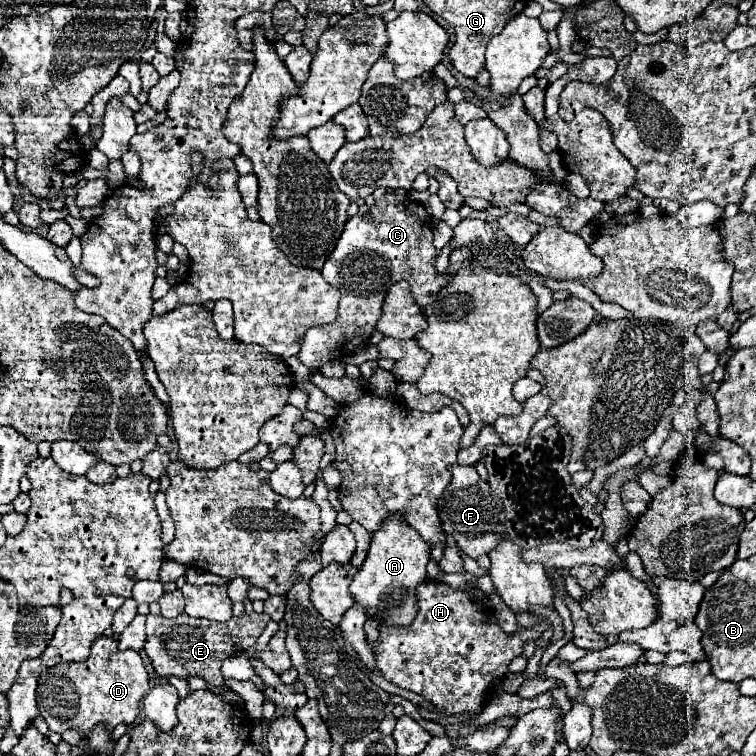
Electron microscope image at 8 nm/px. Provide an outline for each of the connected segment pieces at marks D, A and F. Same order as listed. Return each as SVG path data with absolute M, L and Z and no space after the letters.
M100 636L92 644L88 660L78 664L58 664L46 668L38 678L38 710L50 732L76 730L88 734L98 722L114 730L118 724L132 724L140 714L140 702L148 692L148 674L144 660L136 650L120 650L118 640Z
M390 516L384 520L382 528L372 534L368 556L350 584L350 594L354 602L366 610L366 618L376 620L378 626L390 624L408 628L418 614L416 588L428 578L428 560L430 548L420 538L420 534L410 528L402 516Z
M450 466L452 480L438 500L438 514L440 522L446 534L450 534L460 550L468 554L470 558L478 558L482 554L488 554L494 550L502 540L506 540L506 528L504 528L504 508L498 496L494 496L488 482L484 482L474 466Z

